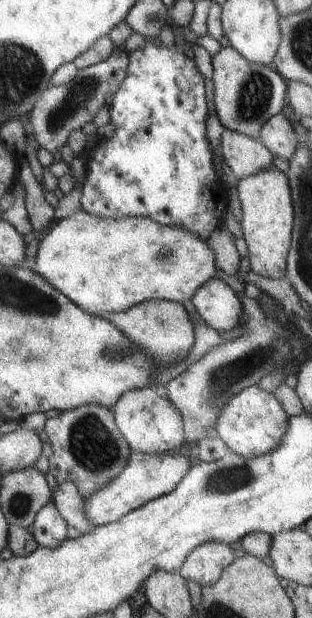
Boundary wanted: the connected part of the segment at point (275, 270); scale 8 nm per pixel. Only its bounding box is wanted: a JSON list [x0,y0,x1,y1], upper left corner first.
[237,166,296,279]

